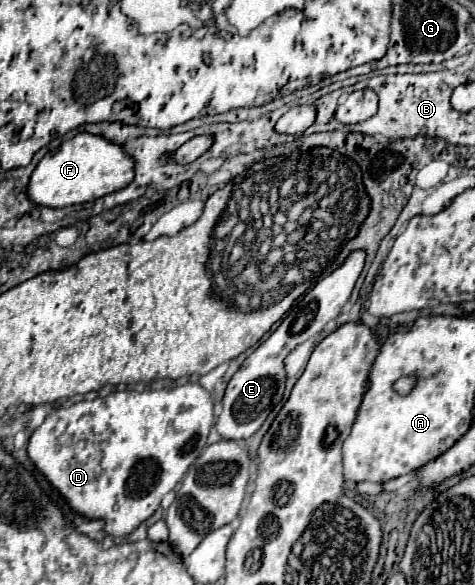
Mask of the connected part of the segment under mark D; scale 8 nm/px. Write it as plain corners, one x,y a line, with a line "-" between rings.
186,382
174,390
118,390
104,398
80,400
68,408
54,410
32,434
28,458
74,512
92,520
102,520
106,536
124,538
154,514
162,498
180,482
188,466
194,462
194,456
200,456
206,448
212,418
214,410
210,392
196,382

